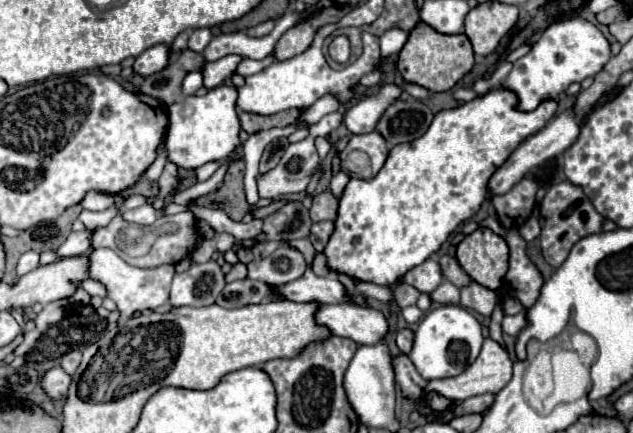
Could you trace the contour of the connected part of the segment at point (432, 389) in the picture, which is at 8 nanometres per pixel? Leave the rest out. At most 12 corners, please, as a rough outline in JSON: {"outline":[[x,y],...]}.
{"outline":[[485,339],[457,377],[427,381],[417,405],[437,393],[465,401],[499,393],[511,379],[509,353]]}

